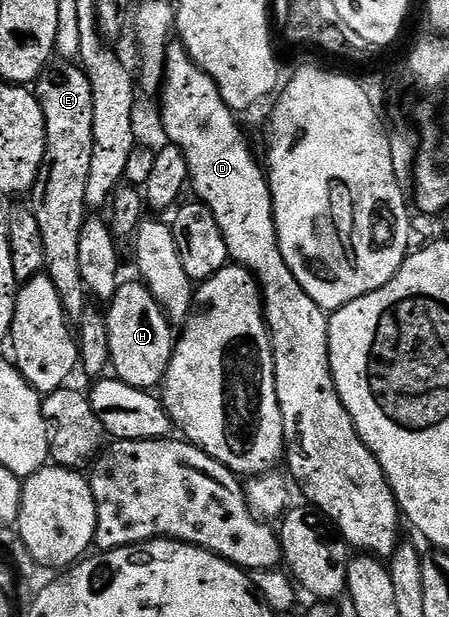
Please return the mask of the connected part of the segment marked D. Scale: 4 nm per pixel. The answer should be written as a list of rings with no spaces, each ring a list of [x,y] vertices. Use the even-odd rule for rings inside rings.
[[[180,42],[170,43],[167,49],[165,79],[159,99],[161,124],[169,135],[168,143],[183,150],[187,158],[189,184],[192,191],[193,188],[197,191],[196,199],[209,207],[211,214],[215,214],[215,222],[219,222],[219,230],[223,230],[223,238],[227,242],[230,261],[252,272],[261,286],[265,323],[269,325],[269,337],[273,340],[275,390],[285,427],[285,447],[290,472],[288,475],[295,484],[297,479],[302,494],[310,500],[306,501],[330,525],[333,523],[341,531],[340,539],[346,545],[354,544],[362,553],[378,558],[391,557],[402,539],[400,536],[403,513],[397,507],[397,499],[381,463],[361,440],[351,414],[339,398],[329,361],[329,316],[324,308],[309,297],[307,290],[299,286],[295,274],[291,274],[291,266],[287,266],[279,250],[269,178],[266,169],[257,165],[257,160],[249,149],[249,140],[237,121],[240,120],[238,113],[227,106],[217,83],[189,57],[189,51]]]

